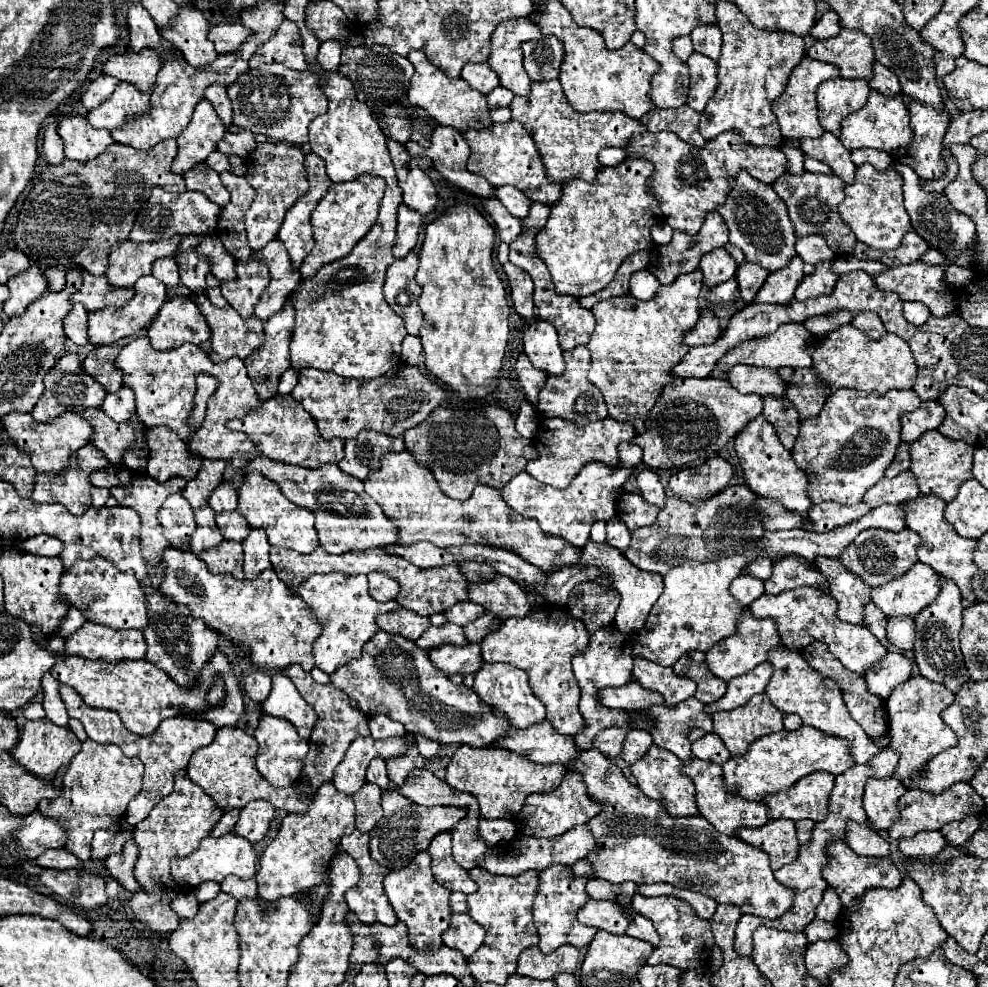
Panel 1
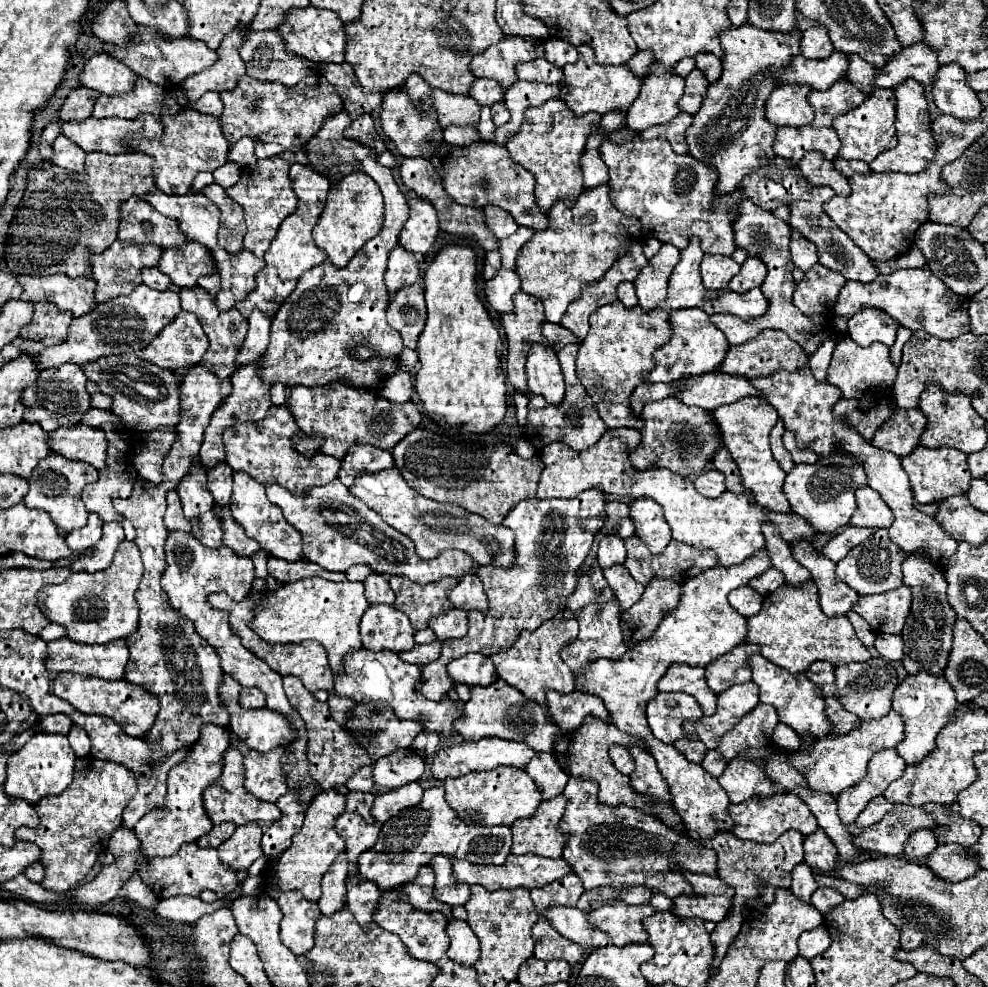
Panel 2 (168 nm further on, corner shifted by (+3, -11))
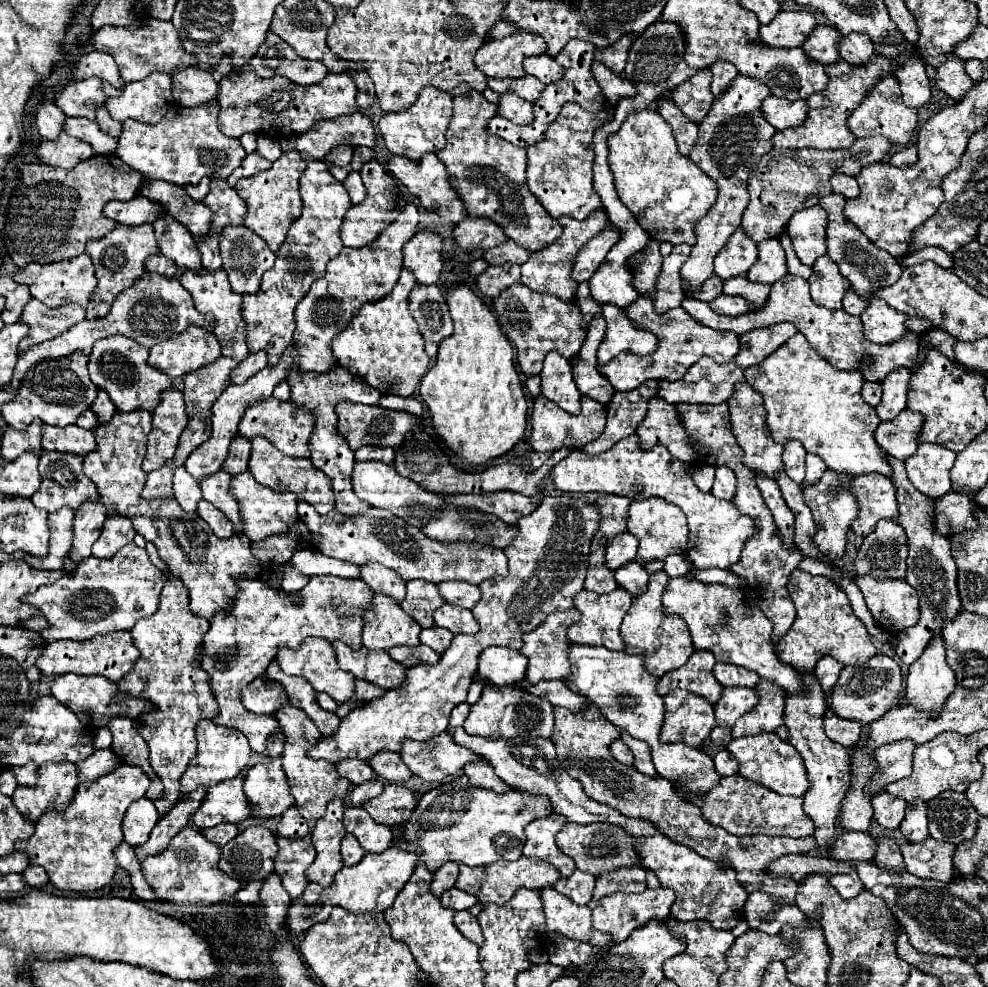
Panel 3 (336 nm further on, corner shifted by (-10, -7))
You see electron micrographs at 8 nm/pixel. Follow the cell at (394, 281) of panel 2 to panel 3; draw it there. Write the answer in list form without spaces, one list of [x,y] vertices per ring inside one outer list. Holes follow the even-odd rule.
[[[403,268],[397,286],[387,294],[387,298],[375,304],[365,304],[361,312],[355,314],[349,328],[333,340],[333,354],[339,364],[351,374],[363,376],[383,394],[415,394],[417,384],[429,370],[429,356],[423,350],[423,338],[419,336],[419,328],[415,328],[413,316],[407,312],[407,296],[415,286],[417,280],[413,272]]]

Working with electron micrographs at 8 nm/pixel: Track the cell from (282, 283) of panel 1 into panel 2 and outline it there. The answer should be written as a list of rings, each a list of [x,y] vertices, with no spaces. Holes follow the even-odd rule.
[[[254,310],[252,316],[248,318],[248,336],[234,360],[236,368],[246,366],[246,364],[254,364],[268,348],[270,342],[270,320],[266,314],[262,314],[260,310]]]

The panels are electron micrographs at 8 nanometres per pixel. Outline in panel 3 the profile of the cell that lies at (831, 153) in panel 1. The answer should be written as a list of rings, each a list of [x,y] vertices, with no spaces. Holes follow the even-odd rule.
[[[835,172],[835,174],[831,176],[831,186],[833,186],[833,192],[843,194],[845,198],[855,198],[855,196],[859,196],[859,192],[861,192],[857,180],[855,180],[853,176],[843,174],[843,172]]]

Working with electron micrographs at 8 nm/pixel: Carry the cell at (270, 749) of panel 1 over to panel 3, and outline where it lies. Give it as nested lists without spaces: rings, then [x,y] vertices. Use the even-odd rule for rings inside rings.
[[[281,756],[271,758],[267,764],[251,766],[243,790],[253,804],[255,818],[281,816],[293,804],[289,780],[281,768]]]

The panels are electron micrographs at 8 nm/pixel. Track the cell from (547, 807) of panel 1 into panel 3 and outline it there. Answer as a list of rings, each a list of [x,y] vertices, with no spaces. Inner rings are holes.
[[[553,812],[549,816],[537,818],[531,824],[527,824],[525,828],[525,848],[523,854],[529,858],[541,858],[547,860],[549,864],[553,864],[561,876],[571,876],[571,872],[575,870],[575,862],[563,854],[563,850],[557,846],[555,836],[557,832],[567,824],[567,818]]]

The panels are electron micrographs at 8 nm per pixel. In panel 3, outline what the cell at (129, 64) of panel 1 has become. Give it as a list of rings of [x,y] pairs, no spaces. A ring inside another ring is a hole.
[[[89,52],[87,56],[83,56],[75,68],[73,68],[73,74],[75,74],[75,80],[85,80],[85,78],[91,78],[91,76],[97,76],[105,82],[109,82],[113,88],[121,90],[123,88],[123,78],[119,74],[119,68],[115,64],[115,60],[105,54],[105,52]]]

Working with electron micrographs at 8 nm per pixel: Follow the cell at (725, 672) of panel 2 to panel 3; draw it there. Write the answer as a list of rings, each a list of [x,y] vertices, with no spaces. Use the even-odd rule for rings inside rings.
[[[717,662],[713,668],[713,674],[721,682],[721,686],[749,686],[749,688],[753,688],[759,682],[757,672],[751,672],[743,666],[735,666],[729,662]]]

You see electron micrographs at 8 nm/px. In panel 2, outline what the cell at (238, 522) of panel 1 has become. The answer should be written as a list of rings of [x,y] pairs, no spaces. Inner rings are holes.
[[[212,510],[210,512],[204,512],[202,516],[196,516],[192,520],[192,534],[196,536],[196,540],[200,540],[208,548],[222,546],[220,520],[216,518],[216,514]]]

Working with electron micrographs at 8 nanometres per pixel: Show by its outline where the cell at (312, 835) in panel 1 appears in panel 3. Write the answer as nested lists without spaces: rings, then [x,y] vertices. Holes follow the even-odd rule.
[[[333,798],[327,806],[325,816],[317,820],[311,832],[311,842],[317,850],[317,858],[305,874],[309,882],[315,882],[323,888],[329,888],[329,884],[333,884],[333,876],[343,868],[339,852],[341,840],[347,834],[347,830],[343,828],[343,810],[343,798]]]

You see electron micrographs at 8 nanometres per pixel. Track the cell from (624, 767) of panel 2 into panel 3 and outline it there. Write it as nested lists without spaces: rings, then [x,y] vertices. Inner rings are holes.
[[[615,740],[615,742],[611,744],[611,754],[615,756],[615,760],[619,760],[619,762],[625,764],[625,766],[631,766],[631,764],[633,764],[633,754],[631,754],[631,750],[623,744],[623,740]]]

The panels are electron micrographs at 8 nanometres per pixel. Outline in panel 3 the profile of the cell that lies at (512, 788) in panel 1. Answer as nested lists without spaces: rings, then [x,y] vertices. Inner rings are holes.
[[[481,760],[479,764],[467,764],[463,768],[465,776],[469,778],[471,786],[477,786],[477,788],[487,788],[487,790],[493,790],[493,792],[509,792],[511,786],[505,784],[497,774],[495,770],[491,768],[491,764],[487,764],[485,760]]]

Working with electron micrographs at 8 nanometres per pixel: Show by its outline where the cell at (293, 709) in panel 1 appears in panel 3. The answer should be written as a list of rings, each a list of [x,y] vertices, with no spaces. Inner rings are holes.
[[[311,576],[309,584],[301,588],[297,596],[301,600],[299,604],[289,598],[289,592],[275,590],[263,580],[239,580],[239,594],[233,602],[233,610],[227,614],[217,614],[211,620],[211,628],[205,636],[203,668],[207,668],[211,676],[211,686],[219,704],[215,724],[241,730],[255,752],[267,750],[269,738],[279,732],[279,724],[275,716],[253,714],[241,704],[243,682],[253,680],[251,674],[265,670],[279,648],[297,648],[307,636],[321,636],[331,642],[339,640],[349,648],[359,650],[363,646],[363,616],[371,608],[375,594],[359,578],[349,580],[339,576]]]

